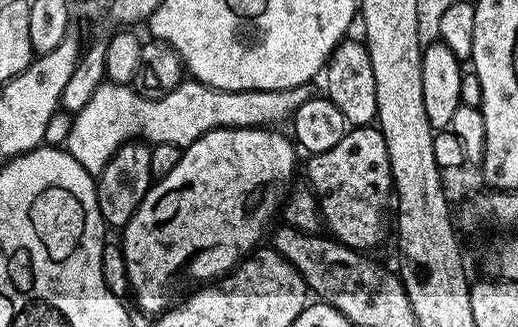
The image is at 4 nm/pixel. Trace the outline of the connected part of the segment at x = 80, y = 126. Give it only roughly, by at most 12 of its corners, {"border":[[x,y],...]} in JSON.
{"border":[[109,79],[63,145],[100,175],[134,139],[184,147],[277,127],[309,85],[223,91],[185,79],[149,101]]}

